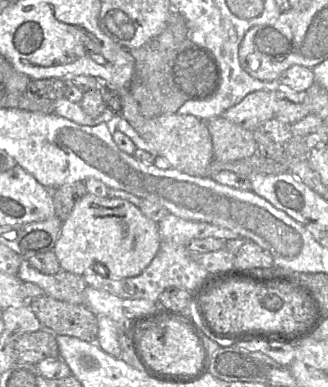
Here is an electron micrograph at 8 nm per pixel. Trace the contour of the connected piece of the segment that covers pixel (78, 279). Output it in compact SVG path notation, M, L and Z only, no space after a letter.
M22 259L17 277L22 282L31 282L41 287L46 295L72 304L84 304L84 291L87 287L82 276L61 270L57 274L43 274L28 260Z

